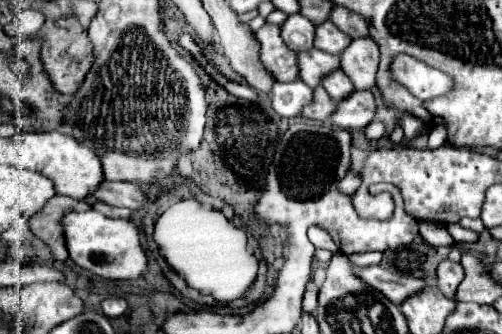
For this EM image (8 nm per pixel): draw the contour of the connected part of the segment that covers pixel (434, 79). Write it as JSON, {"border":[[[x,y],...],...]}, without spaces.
{"border":[[[408,54],[396,56],[396,60],[392,64],[392,74],[394,74],[394,80],[398,80],[404,88],[408,88],[420,100],[444,96],[454,86],[452,78],[448,74],[444,74],[442,70],[432,68]]]}

